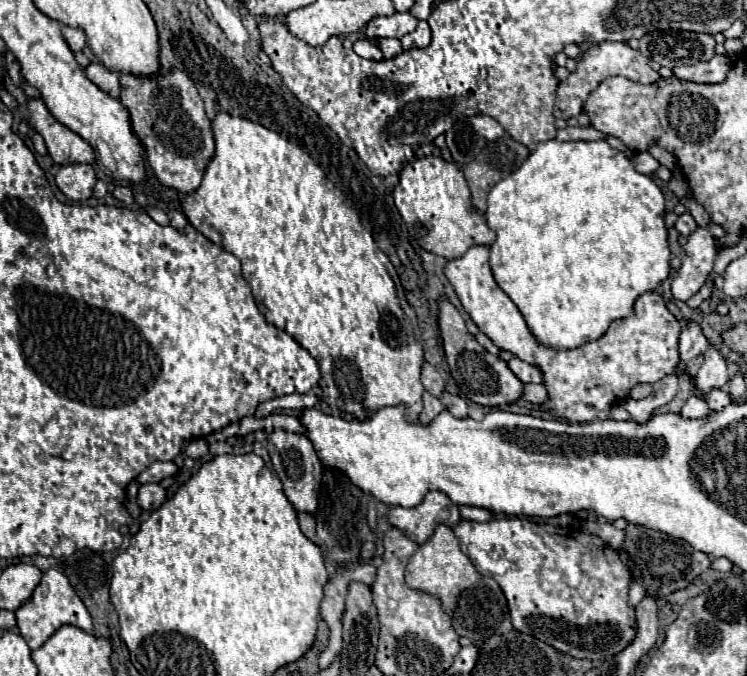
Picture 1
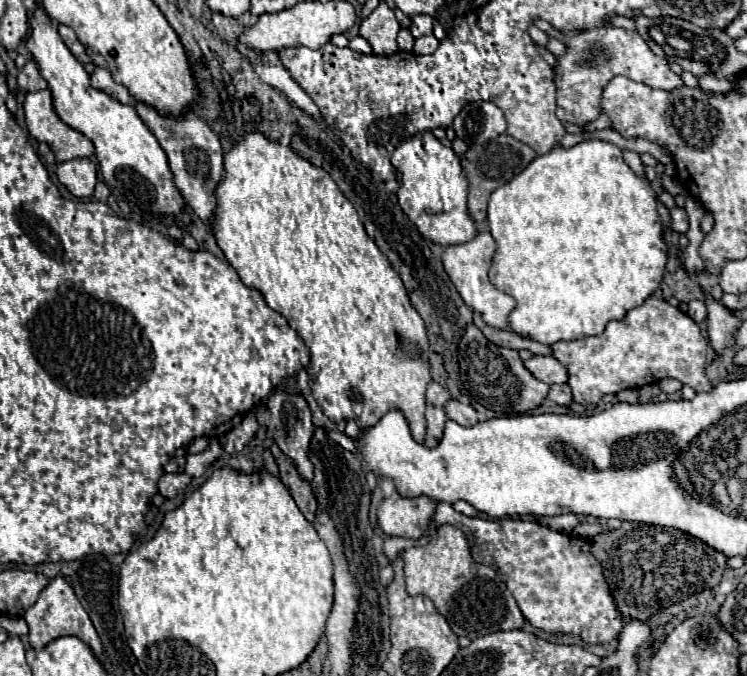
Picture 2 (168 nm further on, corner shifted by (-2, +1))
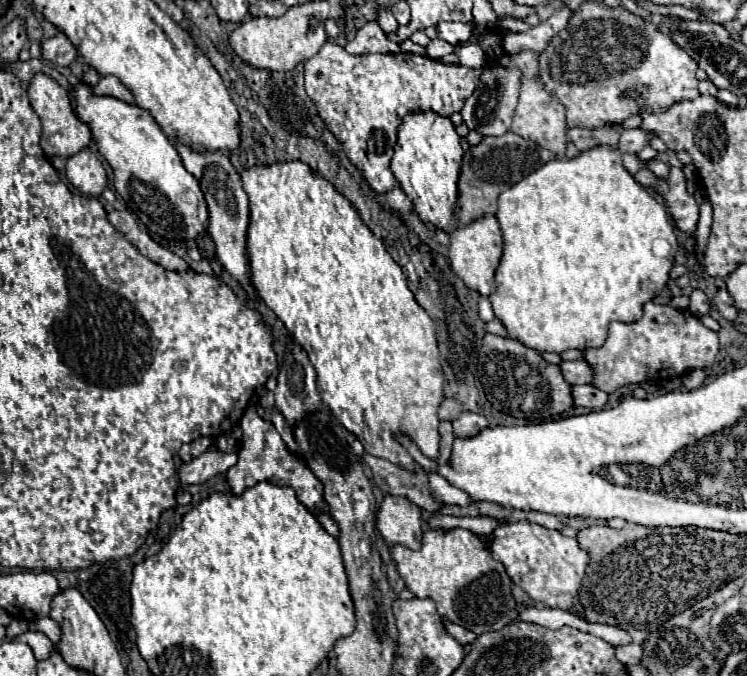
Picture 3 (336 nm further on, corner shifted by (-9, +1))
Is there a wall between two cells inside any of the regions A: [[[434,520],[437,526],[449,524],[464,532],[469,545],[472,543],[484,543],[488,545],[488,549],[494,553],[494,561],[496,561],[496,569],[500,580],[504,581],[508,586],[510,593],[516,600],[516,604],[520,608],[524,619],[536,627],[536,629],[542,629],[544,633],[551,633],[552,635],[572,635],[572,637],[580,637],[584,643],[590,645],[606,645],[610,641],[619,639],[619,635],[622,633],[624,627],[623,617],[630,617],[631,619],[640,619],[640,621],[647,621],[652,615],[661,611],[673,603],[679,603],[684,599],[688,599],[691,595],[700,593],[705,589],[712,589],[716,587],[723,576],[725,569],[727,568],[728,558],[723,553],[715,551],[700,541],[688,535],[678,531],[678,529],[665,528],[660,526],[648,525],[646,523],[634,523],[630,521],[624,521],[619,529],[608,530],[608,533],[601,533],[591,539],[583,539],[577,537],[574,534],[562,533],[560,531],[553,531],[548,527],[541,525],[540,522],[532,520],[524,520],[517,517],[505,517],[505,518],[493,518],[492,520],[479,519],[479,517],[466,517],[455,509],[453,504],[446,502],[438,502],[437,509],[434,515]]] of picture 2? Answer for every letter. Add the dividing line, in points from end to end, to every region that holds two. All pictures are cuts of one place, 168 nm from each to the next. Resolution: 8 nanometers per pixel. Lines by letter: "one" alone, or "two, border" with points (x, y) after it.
A: two, border (590, 539), (590, 550), (603, 567), (603, 575), (612, 591), (617, 609), (623, 616)

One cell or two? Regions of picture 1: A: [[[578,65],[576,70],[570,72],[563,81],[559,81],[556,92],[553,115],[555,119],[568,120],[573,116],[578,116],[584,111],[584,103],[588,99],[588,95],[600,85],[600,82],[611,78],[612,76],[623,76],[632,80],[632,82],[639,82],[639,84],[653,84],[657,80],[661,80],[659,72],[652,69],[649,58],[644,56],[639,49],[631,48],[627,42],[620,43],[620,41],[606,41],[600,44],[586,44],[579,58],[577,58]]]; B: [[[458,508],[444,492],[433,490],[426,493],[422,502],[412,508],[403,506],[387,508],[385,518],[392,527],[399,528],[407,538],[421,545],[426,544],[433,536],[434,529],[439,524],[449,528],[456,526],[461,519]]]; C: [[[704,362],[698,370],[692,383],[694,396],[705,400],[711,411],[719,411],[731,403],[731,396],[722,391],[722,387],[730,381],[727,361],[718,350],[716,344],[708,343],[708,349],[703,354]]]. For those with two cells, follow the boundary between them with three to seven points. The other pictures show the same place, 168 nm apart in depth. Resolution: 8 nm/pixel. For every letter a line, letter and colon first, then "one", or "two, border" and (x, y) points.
A: one
B: one
C: two, border (693, 381), (702, 392), (706, 392), (714, 387), (720, 388)

